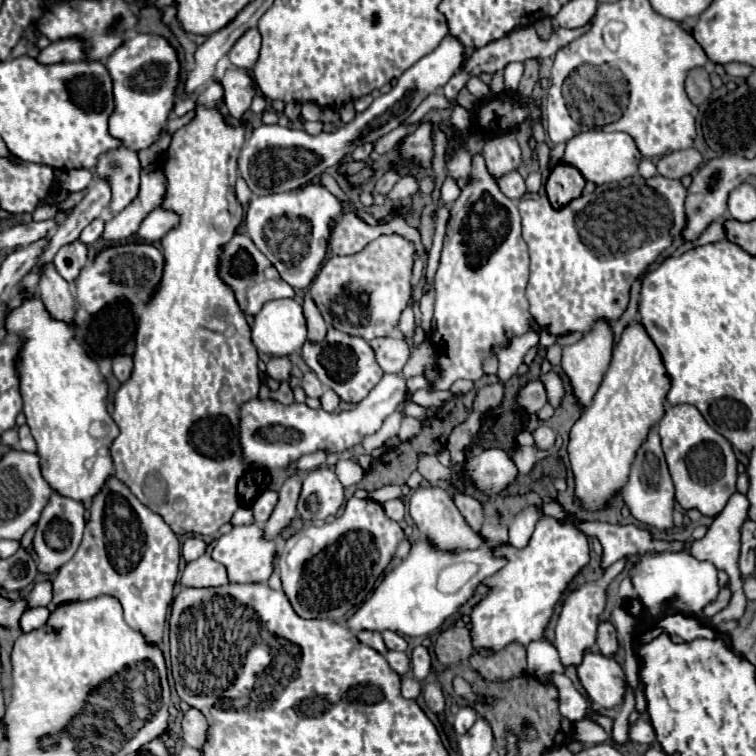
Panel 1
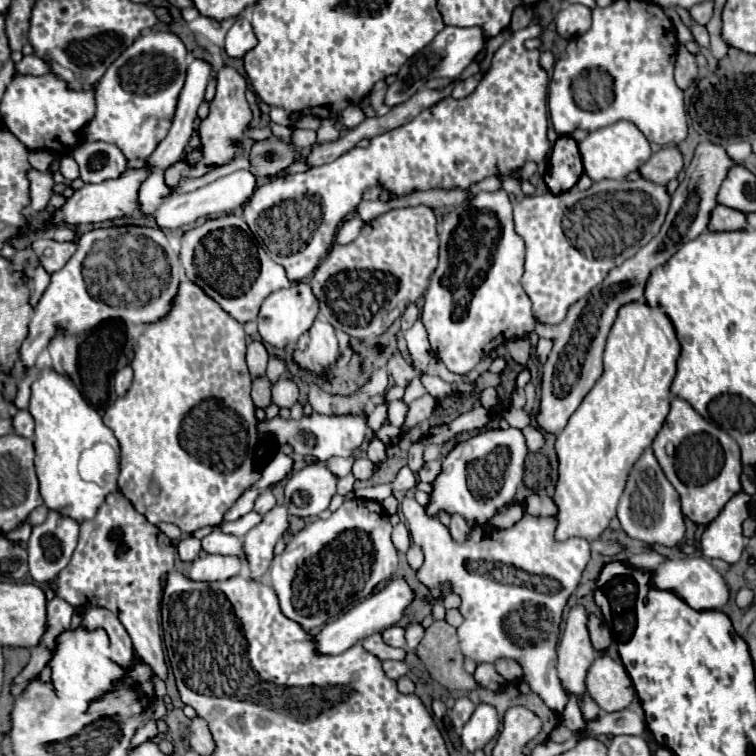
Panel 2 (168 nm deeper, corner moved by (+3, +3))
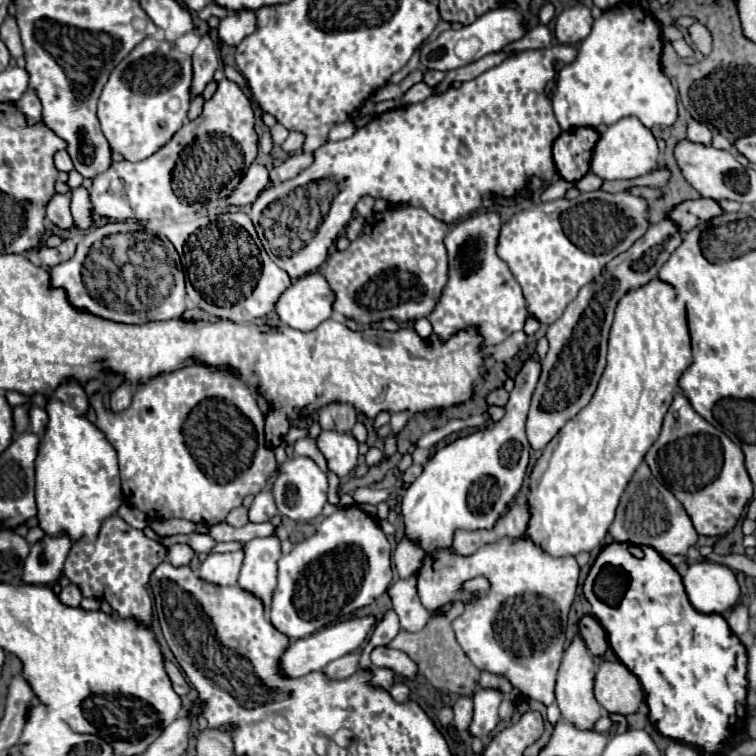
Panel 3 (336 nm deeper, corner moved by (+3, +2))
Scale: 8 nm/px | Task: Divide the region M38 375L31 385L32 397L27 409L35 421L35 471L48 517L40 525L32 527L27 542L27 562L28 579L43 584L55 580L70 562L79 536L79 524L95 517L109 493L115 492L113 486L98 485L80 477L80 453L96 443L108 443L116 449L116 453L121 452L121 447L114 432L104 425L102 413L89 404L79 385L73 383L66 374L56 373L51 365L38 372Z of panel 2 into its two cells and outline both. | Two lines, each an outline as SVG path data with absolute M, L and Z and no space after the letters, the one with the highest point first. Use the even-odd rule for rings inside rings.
M51 365L38 372L38 375L31 385L32 397L27 409L35 421L34 463L43 507L57 510L58 513L81 524L96 516L98 508L115 489L113 486L110 488L84 481L80 477L80 453L96 443L108 443L116 449L116 453L121 452L121 447L118 439L114 437L114 432L104 425L102 413L89 404L79 385L73 383L66 374L56 373Z
M48 510L47 516L43 523L32 527L27 542L29 556L27 560L29 566L28 579L40 584L52 582L60 574L60 571L65 569L73 555L79 536L79 524L73 518L65 517L57 510Z

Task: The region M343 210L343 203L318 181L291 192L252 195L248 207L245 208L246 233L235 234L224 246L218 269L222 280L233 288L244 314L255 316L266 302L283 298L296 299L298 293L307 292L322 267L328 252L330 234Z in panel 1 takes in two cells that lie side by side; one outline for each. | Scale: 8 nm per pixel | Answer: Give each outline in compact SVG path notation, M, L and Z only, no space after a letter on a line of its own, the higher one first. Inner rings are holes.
M318 181L291 192L252 195L245 208L246 234L272 262L281 279L303 293L322 267L330 234L343 210L343 203Z
M246 233L235 234L232 240L224 246L218 272L222 280L233 288L239 307L246 315L255 316L261 311L264 304L271 300L298 298L297 291L281 279L279 271L267 259L267 256L258 250Z

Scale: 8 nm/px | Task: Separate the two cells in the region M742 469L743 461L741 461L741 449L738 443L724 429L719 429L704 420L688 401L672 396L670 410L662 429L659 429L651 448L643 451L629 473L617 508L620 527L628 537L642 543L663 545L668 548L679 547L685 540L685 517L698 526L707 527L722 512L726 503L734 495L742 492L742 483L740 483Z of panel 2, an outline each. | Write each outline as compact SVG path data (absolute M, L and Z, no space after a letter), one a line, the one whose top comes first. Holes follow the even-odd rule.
M672 396L668 416L652 442L651 449L664 476L676 489L685 517L698 526L708 526L718 517L726 503L742 492L741 449L724 431L704 420L688 401Z
M651 448L643 451L629 473L622 498L619 499L617 518L622 531L642 543L674 548L685 540L686 523L680 496L664 476Z

